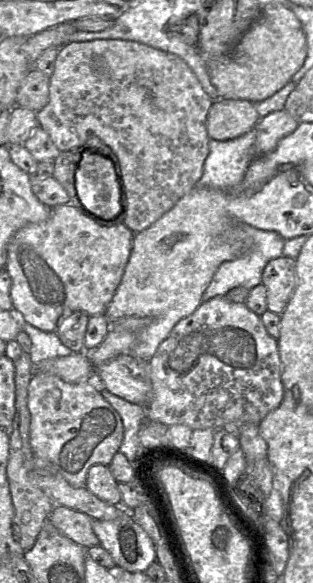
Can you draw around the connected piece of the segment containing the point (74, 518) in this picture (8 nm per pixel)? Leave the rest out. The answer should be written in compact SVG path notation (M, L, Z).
M55 505L48 516L48 520L62 535L80 546L90 548L100 545L99 539L92 529L92 518L85 513Z

